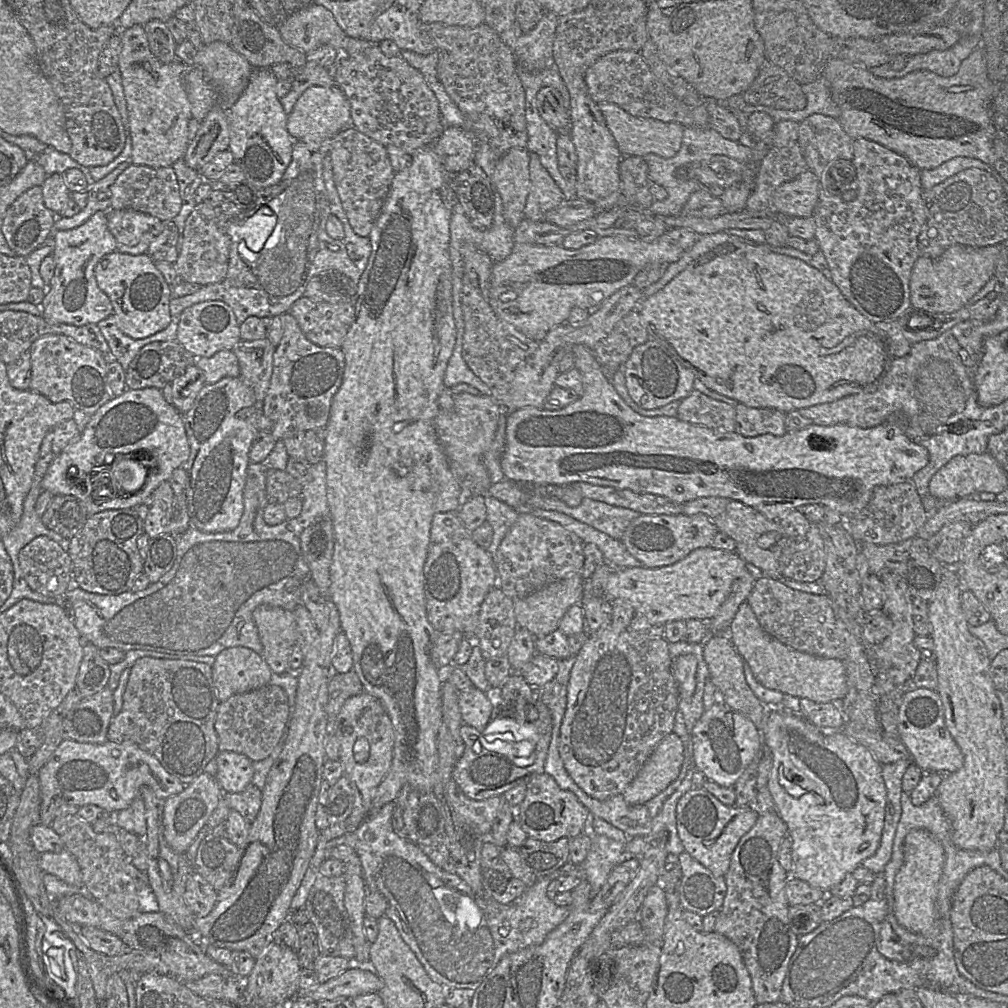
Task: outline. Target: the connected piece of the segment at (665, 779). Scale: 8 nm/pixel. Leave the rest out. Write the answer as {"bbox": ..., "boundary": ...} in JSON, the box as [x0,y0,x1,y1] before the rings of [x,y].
{"bbox":[623,732,684,805],"boundary":[[[671,732],[655,748],[635,780],[623,793],[629,805],[645,805],[664,791],[680,774],[684,762],[684,746]]]}

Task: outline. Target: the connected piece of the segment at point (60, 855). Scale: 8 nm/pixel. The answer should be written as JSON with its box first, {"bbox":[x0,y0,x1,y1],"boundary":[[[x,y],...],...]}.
{"bbox":[38,849,82,885],"boundary":[[[63,849],[60,852],[39,854],[38,864],[44,873],[50,873],[70,885],[82,885],[80,867],[75,857]]]}

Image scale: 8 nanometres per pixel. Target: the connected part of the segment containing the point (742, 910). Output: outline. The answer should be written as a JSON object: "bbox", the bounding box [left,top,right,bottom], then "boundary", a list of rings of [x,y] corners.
{"bbox":[713,810,798,1004],"boundary":[[[773,810],[760,815],[751,830],[740,839],[732,854],[730,867],[724,876],[727,891],[720,909],[721,914],[713,930],[726,936],[740,950],[744,964],[751,977],[752,989],[757,1004],[780,1001],[781,989],[788,964],[798,943],[798,936],[792,931],[790,926],[790,905],[785,892],[789,874],[779,863],[779,848],[787,833],[786,823]]]}

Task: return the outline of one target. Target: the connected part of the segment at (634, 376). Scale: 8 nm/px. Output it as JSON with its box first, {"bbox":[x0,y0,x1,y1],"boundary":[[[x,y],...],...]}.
{"bbox":[624,339,695,409],"boundary":[[[649,339],[636,346],[624,364],[626,388],[632,400],[644,409],[661,408],[682,400],[694,390],[695,375],[658,341]]]}

